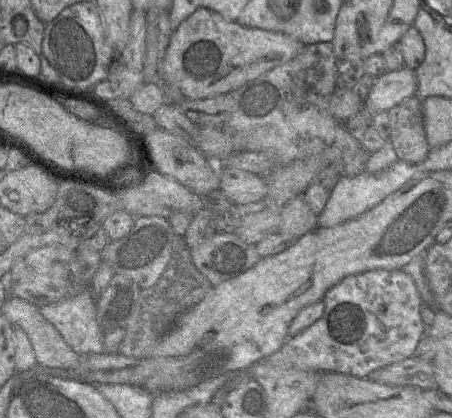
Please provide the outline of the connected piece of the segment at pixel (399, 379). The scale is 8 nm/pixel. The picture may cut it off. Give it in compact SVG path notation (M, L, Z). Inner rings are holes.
M414 357L382 367L367 379L392 386L412 386L420 389L436 388L432 361Z

